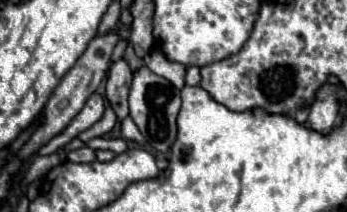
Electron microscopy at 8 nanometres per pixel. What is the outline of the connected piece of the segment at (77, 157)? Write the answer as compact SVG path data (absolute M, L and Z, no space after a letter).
M82 147L82 149L68 153L68 161L74 161L74 163L92 163L94 159L96 159L96 155L90 147Z

